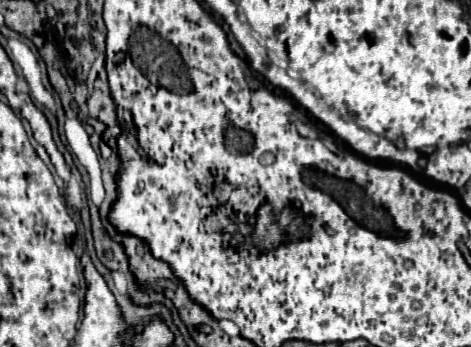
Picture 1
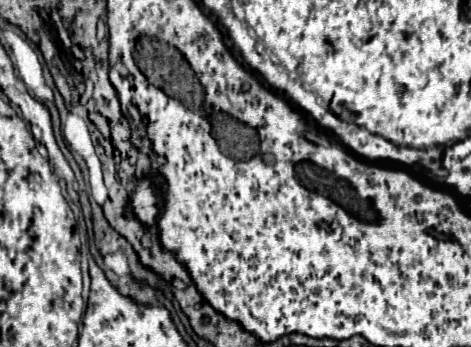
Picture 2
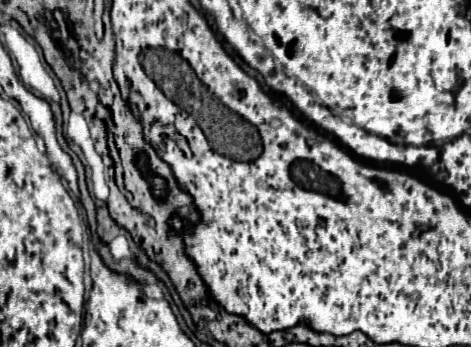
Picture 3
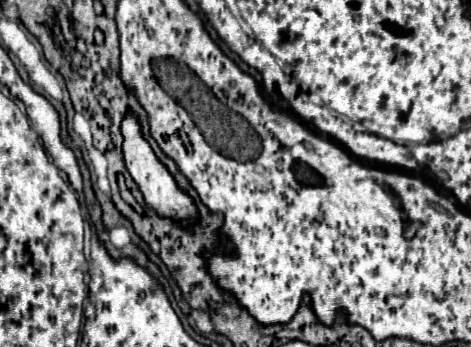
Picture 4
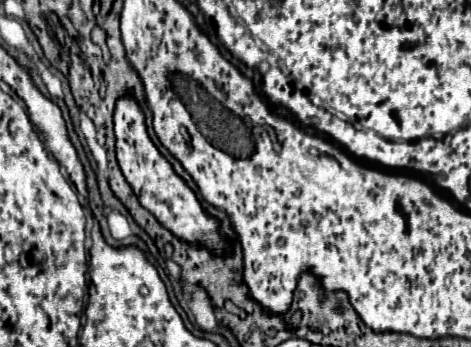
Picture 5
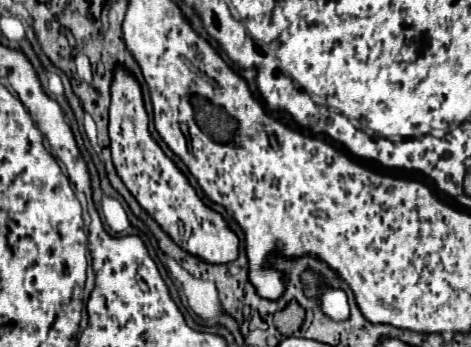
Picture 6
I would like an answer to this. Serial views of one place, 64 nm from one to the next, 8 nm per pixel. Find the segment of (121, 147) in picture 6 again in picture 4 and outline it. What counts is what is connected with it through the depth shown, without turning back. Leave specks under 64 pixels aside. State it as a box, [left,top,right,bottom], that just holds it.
[122,116,196,222]

